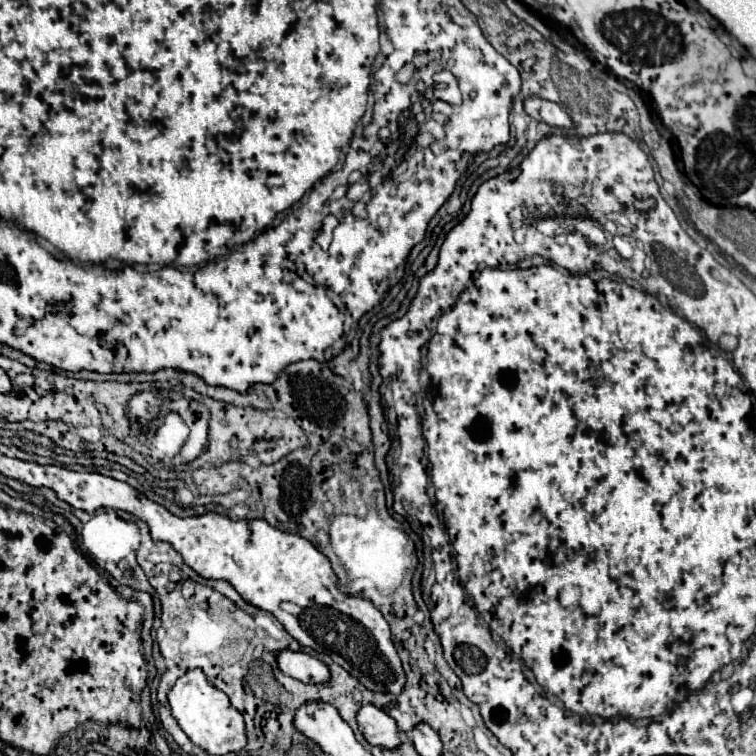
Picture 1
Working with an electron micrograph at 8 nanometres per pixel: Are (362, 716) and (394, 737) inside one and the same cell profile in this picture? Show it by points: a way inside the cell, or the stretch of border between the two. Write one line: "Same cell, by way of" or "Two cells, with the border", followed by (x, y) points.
Same cell, by way of (379, 724)

